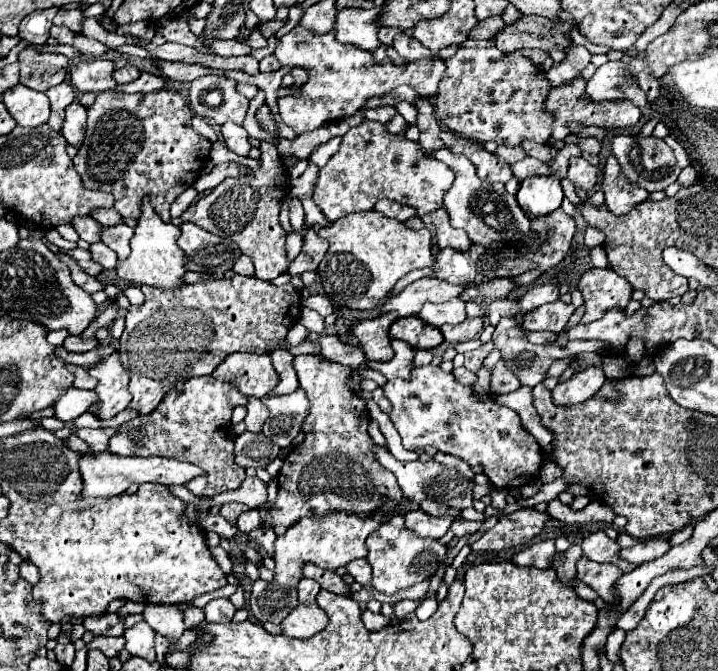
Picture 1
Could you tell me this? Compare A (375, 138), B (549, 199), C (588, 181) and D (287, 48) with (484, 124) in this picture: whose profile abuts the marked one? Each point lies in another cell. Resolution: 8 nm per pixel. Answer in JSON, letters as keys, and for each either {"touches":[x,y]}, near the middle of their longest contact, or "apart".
{"A":"apart","B":"apart","C":"apart","D":{"touches":[440,79]}}

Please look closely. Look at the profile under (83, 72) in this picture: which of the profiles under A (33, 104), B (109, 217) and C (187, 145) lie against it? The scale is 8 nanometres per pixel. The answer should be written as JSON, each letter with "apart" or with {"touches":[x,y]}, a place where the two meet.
{"A":"apart","B":"apart","C":{"touches":[105,90]}}

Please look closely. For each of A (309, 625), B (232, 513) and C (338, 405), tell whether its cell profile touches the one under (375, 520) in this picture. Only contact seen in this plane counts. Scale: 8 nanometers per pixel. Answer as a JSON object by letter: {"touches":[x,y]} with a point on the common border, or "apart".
{"A":{"touches":[289,612]},"B":"apart","C":{"touches":[345,511]}}

